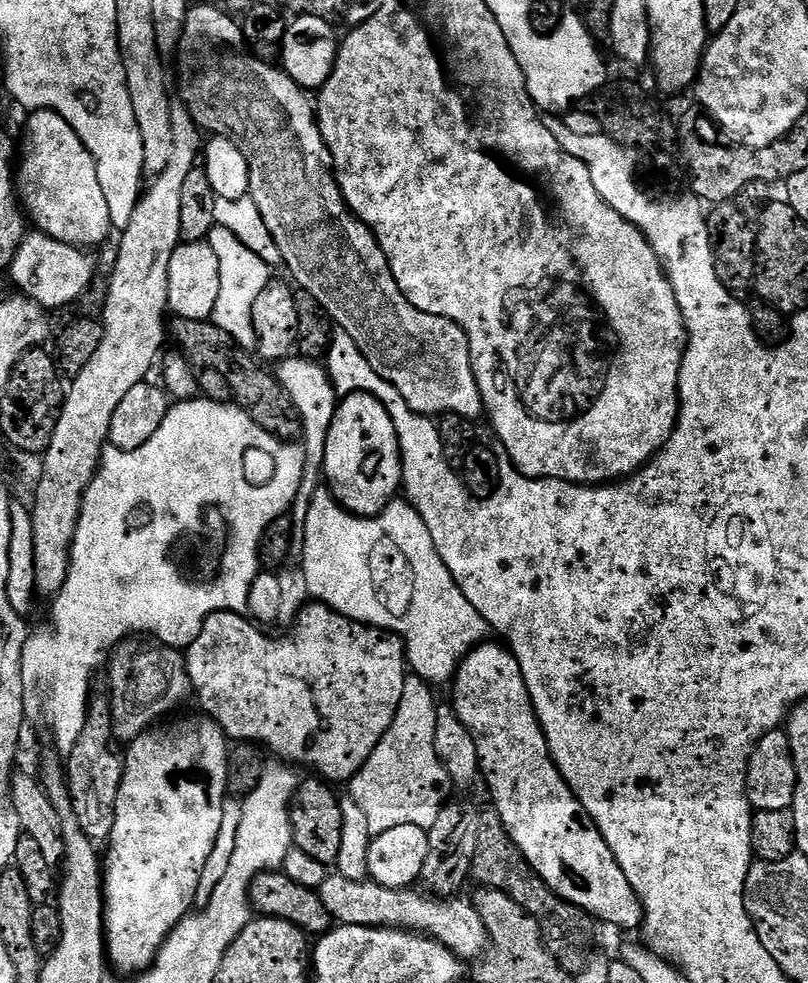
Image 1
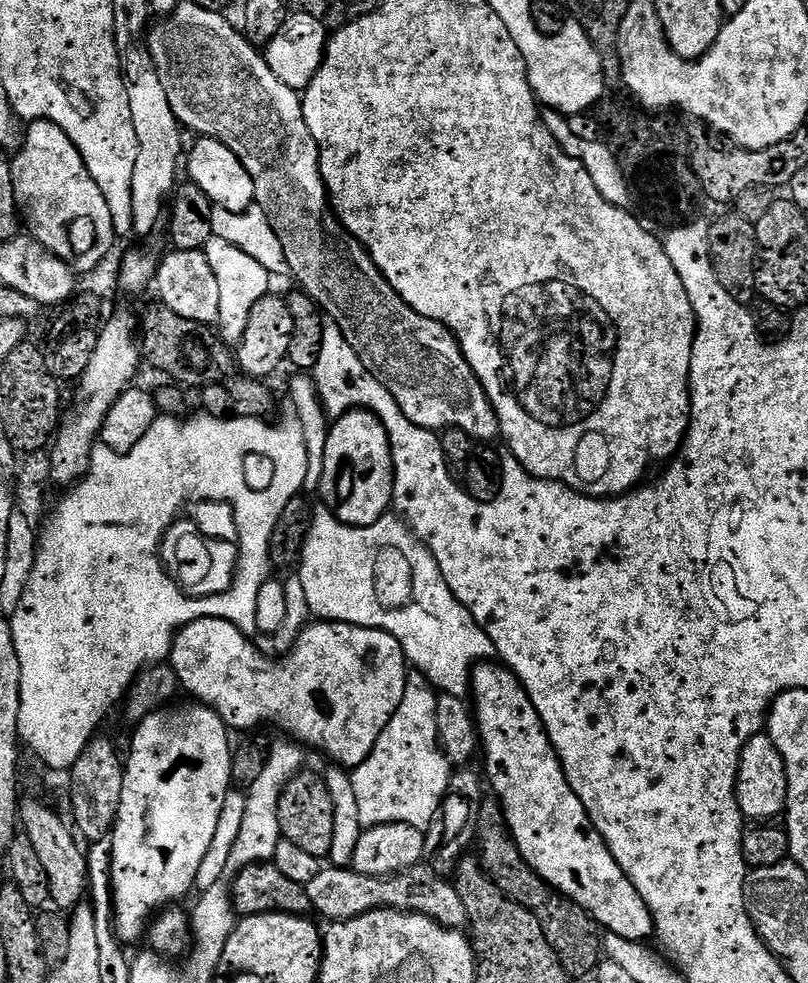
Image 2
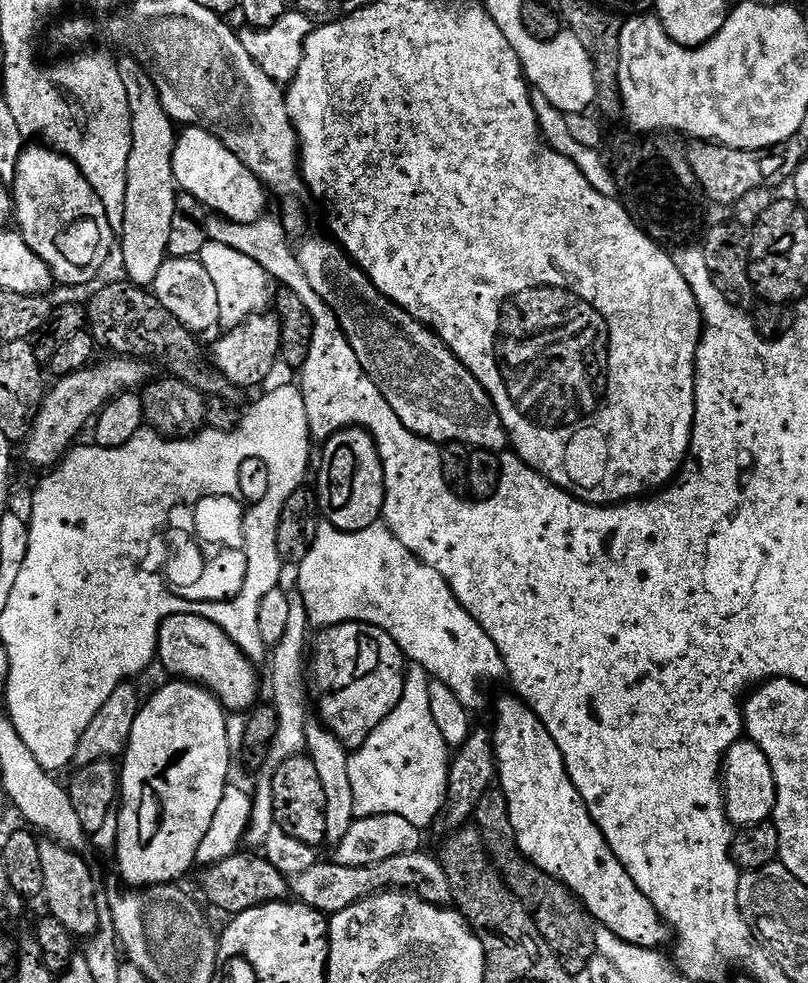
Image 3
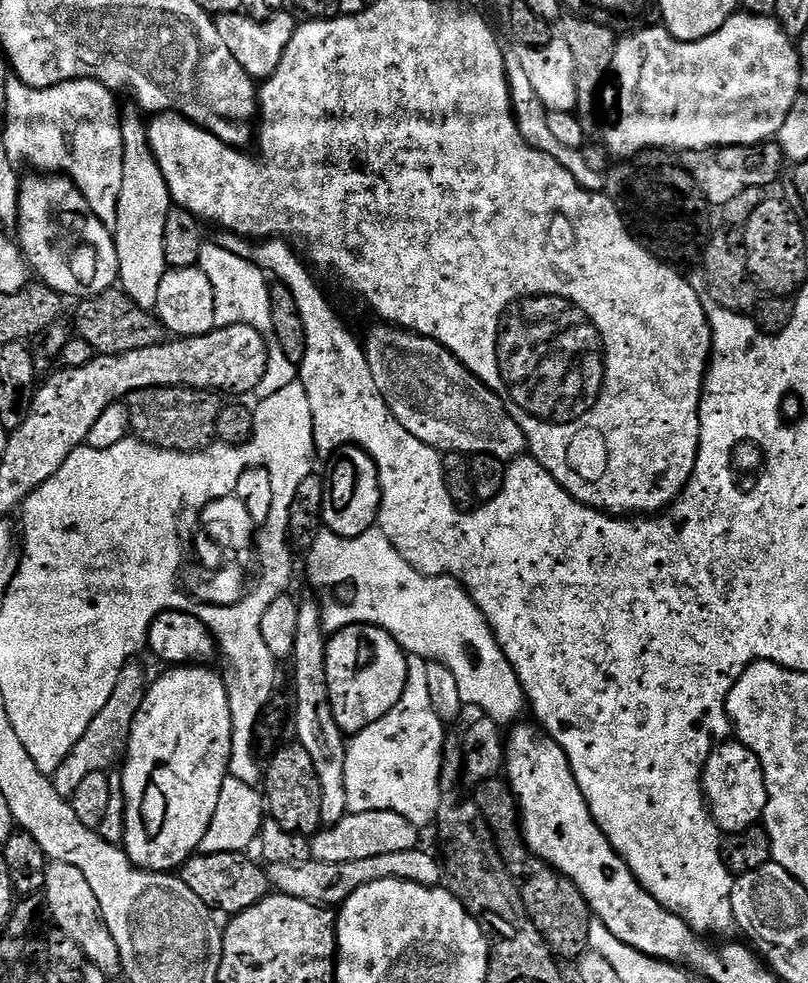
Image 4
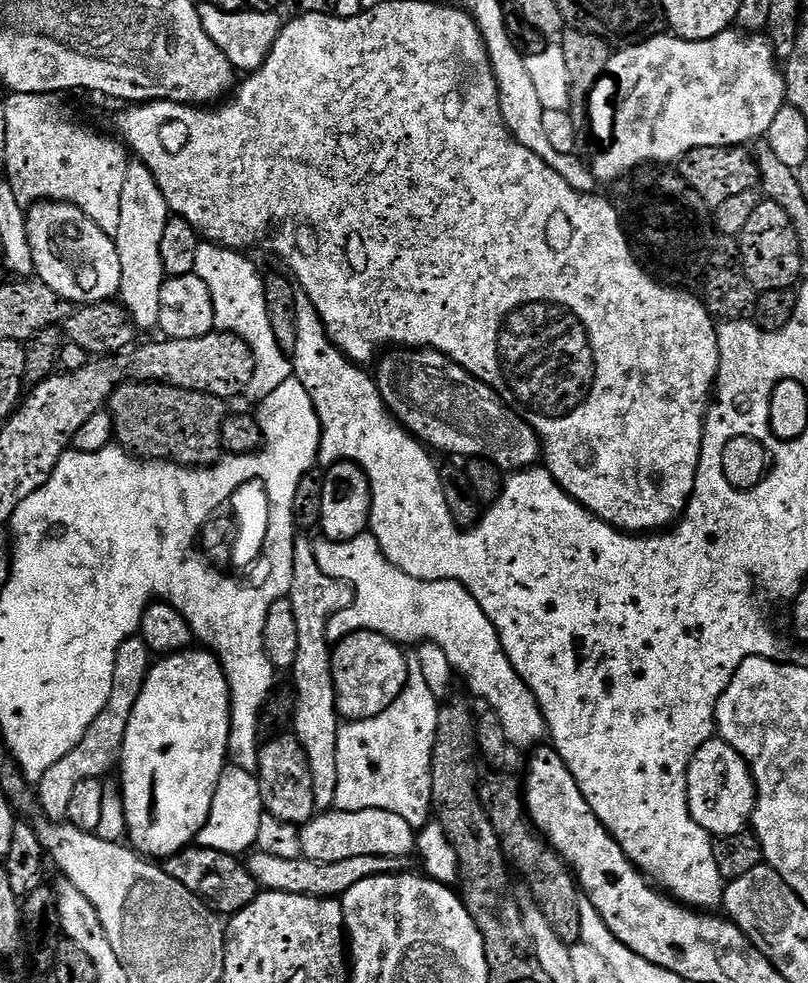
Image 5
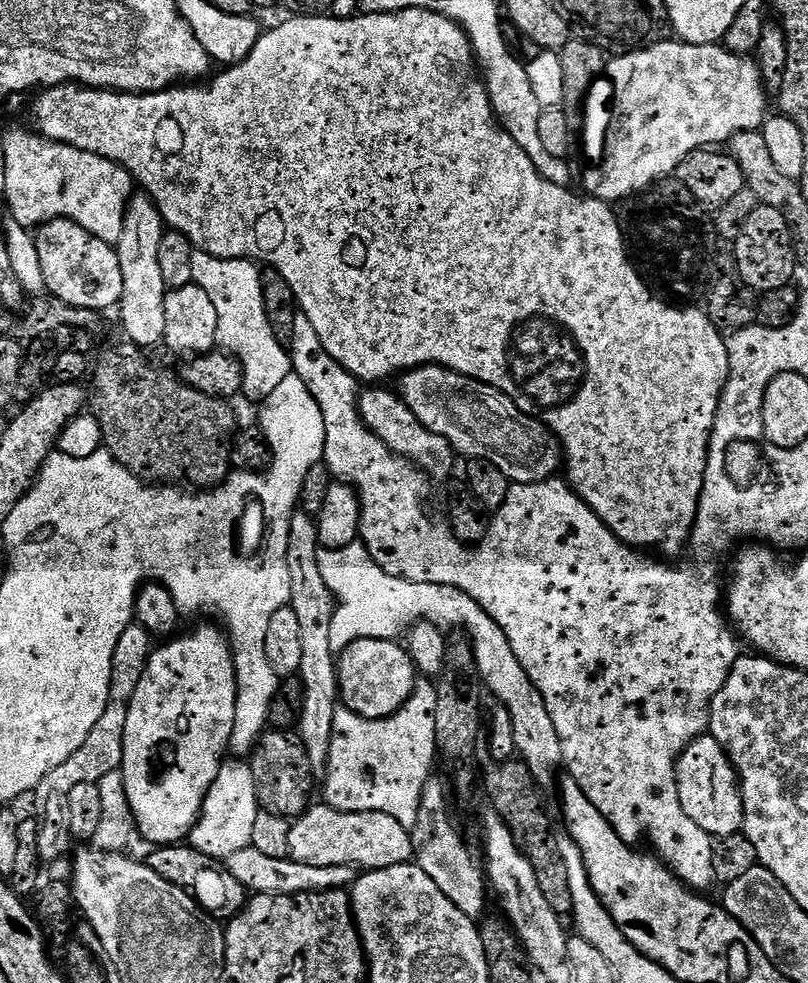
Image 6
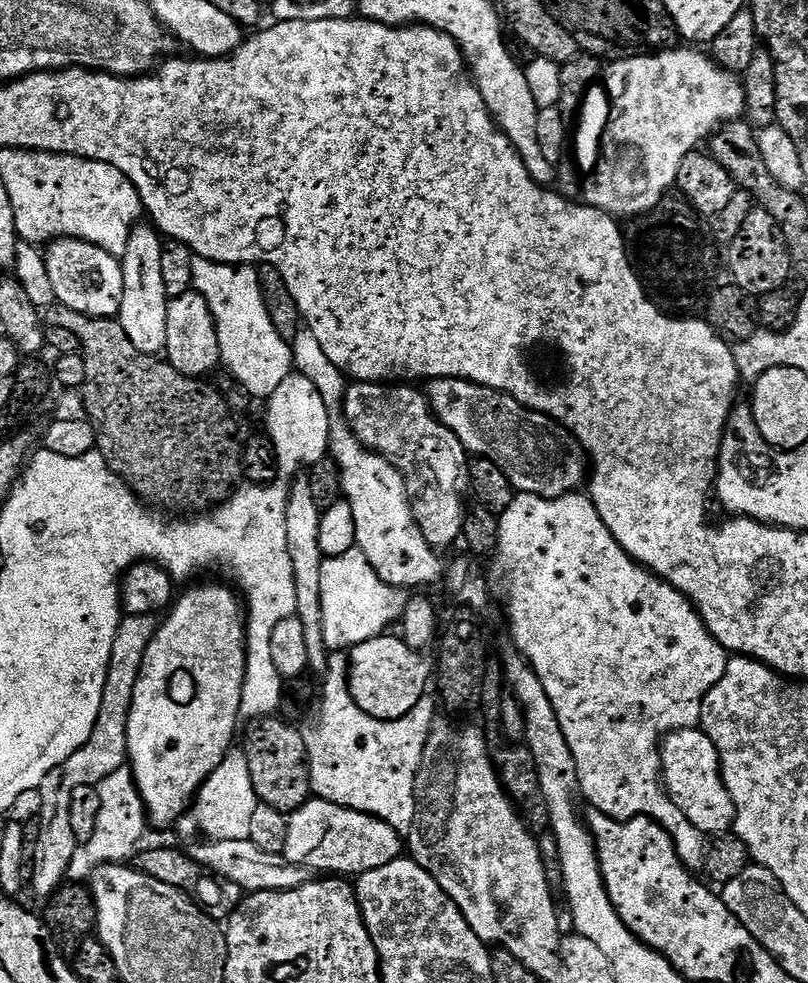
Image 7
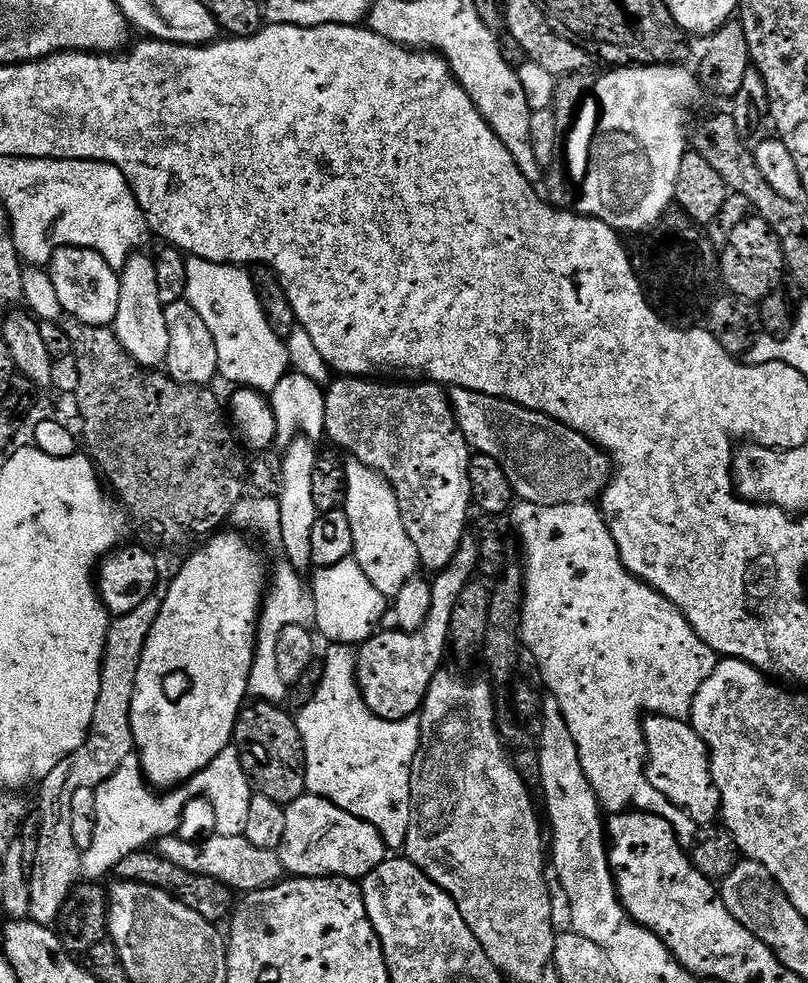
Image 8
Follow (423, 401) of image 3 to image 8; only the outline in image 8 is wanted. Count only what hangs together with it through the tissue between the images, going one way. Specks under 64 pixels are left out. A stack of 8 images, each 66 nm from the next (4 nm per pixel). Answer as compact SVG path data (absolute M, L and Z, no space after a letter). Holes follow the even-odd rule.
M465 388L451 389L450 399L452 412L469 449L494 458L494 462L506 470L513 493L523 503L538 506L586 504L595 501L608 487L608 453L562 422L509 400Z

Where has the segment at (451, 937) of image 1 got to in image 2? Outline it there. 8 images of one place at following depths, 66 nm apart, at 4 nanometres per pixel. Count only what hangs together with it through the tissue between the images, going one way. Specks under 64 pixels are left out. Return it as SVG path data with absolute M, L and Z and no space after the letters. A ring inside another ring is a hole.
M423 862L413 865L412 868L408 868L404 872L398 872L394 876L367 876L351 867L324 866L306 887L313 909L317 913L320 911L325 916L325 921L328 922L358 918L362 914L373 912L379 908L398 908L402 912L417 912L423 916L429 916L431 920L436 920L443 928L453 930L463 929L468 922L468 915L462 906L462 898L458 898L455 883L451 879L439 876Z

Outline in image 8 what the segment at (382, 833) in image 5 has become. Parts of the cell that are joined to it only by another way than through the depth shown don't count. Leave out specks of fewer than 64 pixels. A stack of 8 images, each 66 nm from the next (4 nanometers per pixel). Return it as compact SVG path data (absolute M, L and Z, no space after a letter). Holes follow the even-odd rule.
M305 794L284 809L286 834L278 849L285 873L296 878L342 876L345 880L359 881L383 864L390 849L382 834L370 822L354 818L346 810L334 806L321 796Z

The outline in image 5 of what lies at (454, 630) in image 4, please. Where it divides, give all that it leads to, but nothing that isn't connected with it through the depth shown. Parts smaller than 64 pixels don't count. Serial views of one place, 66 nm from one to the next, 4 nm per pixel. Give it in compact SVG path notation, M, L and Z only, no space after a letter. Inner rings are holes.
M365 534L353 540L321 539L316 544L318 566L330 578L341 581L354 589L354 602L349 603L347 610L338 612L332 617L328 627L328 639L339 642L352 632L380 632L388 639L401 645L419 645L421 642L437 644L446 650L446 658L450 658L450 666L457 677L468 683L468 688L480 700L485 700L487 707L496 712L505 728L506 738L513 749L528 748L532 750L541 743L540 739L548 736L548 723L544 720L542 710L538 706L538 698L526 686L526 682L514 670L510 658L500 641L498 630L486 618L482 606L457 580L419 580L410 578L384 557L382 550L371 534Z

